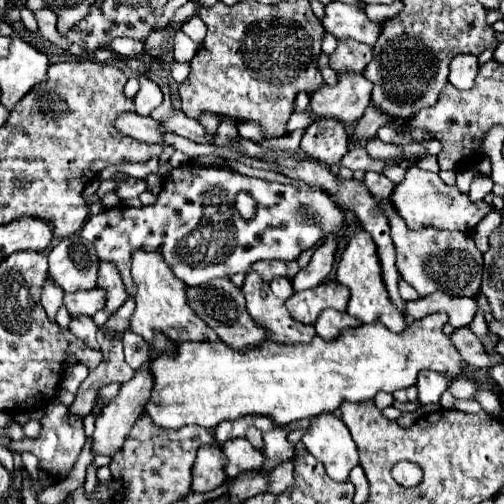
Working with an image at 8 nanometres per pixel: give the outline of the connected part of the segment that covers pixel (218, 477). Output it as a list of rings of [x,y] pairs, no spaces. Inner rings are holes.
[[[210,445],[202,447],[192,467],[192,491],[194,493],[212,491],[222,481],[226,481],[226,475],[222,471],[222,451]]]

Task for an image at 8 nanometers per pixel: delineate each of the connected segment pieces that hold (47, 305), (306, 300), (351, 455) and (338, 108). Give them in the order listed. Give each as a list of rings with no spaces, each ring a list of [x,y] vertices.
[[[48,279],[46,287],[42,289],[42,307],[50,317],[50,321],[56,321],[56,313],[62,305],[64,305],[64,293],[58,291],[58,287],[54,287],[54,283],[50,283]]]
[[[324,281],[322,285],[318,285],[314,289],[294,293],[286,301],[286,307],[296,321],[314,323],[318,319],[318,315],[328,307],[332,307],[336,311],[346,311],[348,295],[350,293],[340,283]]]
[[[332,413],[312,417],[312,425],[302,437],[302,443],[324,465],[326,475],[338,483],[346,483],[350,469],[358,465],[358,447],[346,425]]]
[[[342,75],[338,85],[324,85],[310,95],[310,111],[316,117],[334,117],[344,125],[356,123],[370,105],[370,83],[364,75]]]

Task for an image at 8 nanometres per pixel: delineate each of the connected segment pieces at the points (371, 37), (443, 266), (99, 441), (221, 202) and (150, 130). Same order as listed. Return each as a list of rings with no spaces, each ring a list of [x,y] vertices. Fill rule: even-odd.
[[[340,1],[326,5],[324,19],[322,19],[322,27],[328,33],[332,33],[338,41],[354,39],[354,41],[360,41],[366,45],[376,43],[382,23],[384,23],[384,19],[382,21],[368,21],[360,7],[346,5]]]
[[[390,203],[386,215],[392,227],[392,241],[396,245],[396,267],[406,283],[410,283],[418,295],[430,295],[442,291],[446,295],[478,295],[482,281],[482,253],[474,245],[472,237],[460,231],[438,231],[418,229],[410,231],[402,217],[394,215]]]
[[[146,363],[136,371],[136,375],[120,387],[120,393],[100,411],[96,419],[96,431],[92,435],[92,453],[94,455],[106,455],[114,457],[118,451],[122,451],[122,445],[134,425],[134,421],[142,415],[142,407],[146,405],[146,399],[150,397],[150,375],[146,375]]]
[[[188,163],[188,165],[174,169],[170,175],[164,177],[162,191],[158,193],[158,199],[154,205],[140,207],[140,209],[132,209],[132,207],[124,207],[124,205],[104,209],[104,211],[90,215],[86,219],[80,235],[82,235],[82,239],[86,239],[88,243],[94,245],[100,261],[114,263],[118,267],[126,293],[134,295],[136,283],[130,275],[130,255],[138,249],[158,251],[182,283],[186,283],[188,287],[202,289],[202,287],[210,287],[210,283],[214,279],[232,277],[236,273],[248,273],[250,267],[262,259],[268,259],[268,261],[270,259],[284,259],[284,261],[298,259],[298,255],[304,249],[318,243],[324,235],[336,235],[340,231],[342,223],[344,223],[342,209],[336,207],[336,203],[324,191],[318,191],[316,187],[296,189],[292,185],[270,183],[264,179],[246,177],[246,175],[240,175],[238,171],[232,171],[232,169],[202,167],[202,165]],[[240,191],[246,191],[258,203],[256,215],[252,219],[242,219],[236,205],[234,205],[234,197]]]
[[[138,113],[130,115],[120,115],[116,119],[116,127],[124,133],[124,135],[130,135],[138,141],[144,141],[144,143],[156,143],[156,145],[166,145],[164,141],[164,129],[158,121],[154,121],[152,117],[142,117]]]

